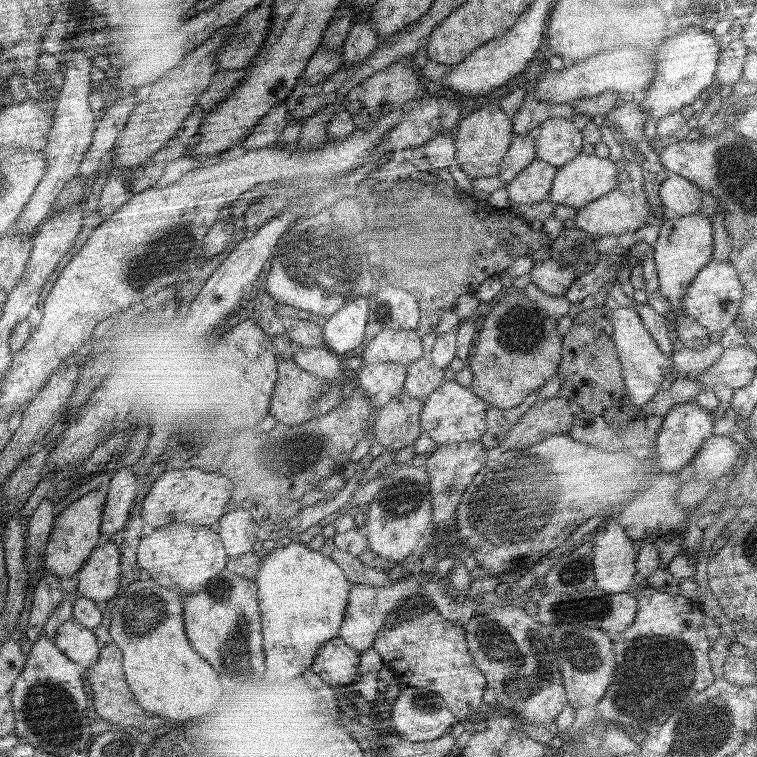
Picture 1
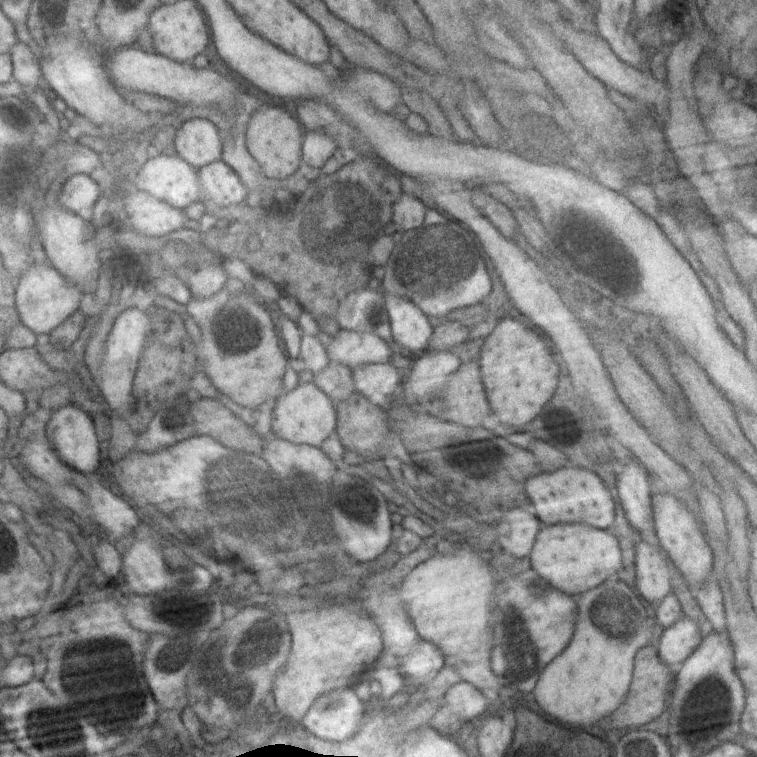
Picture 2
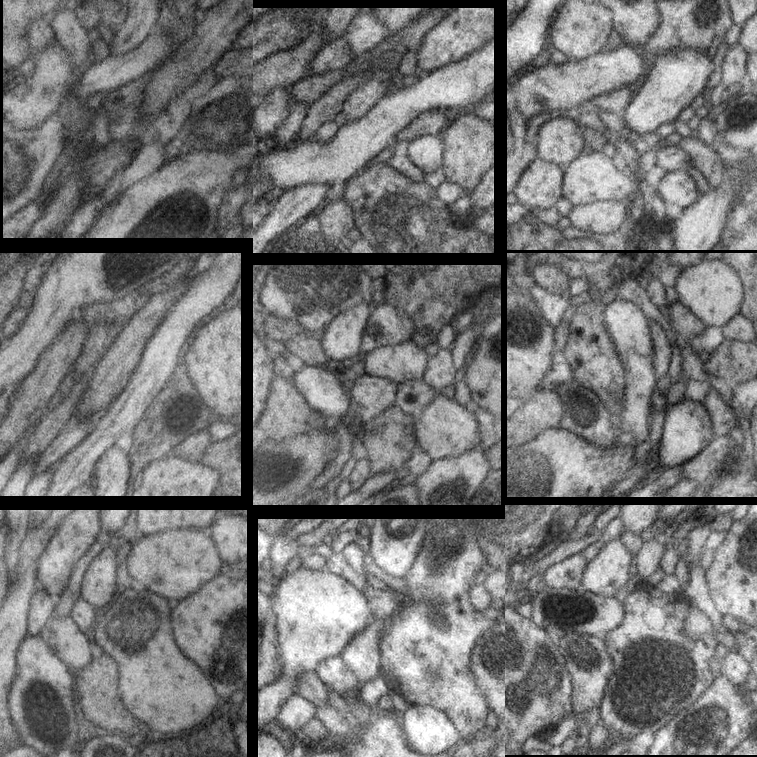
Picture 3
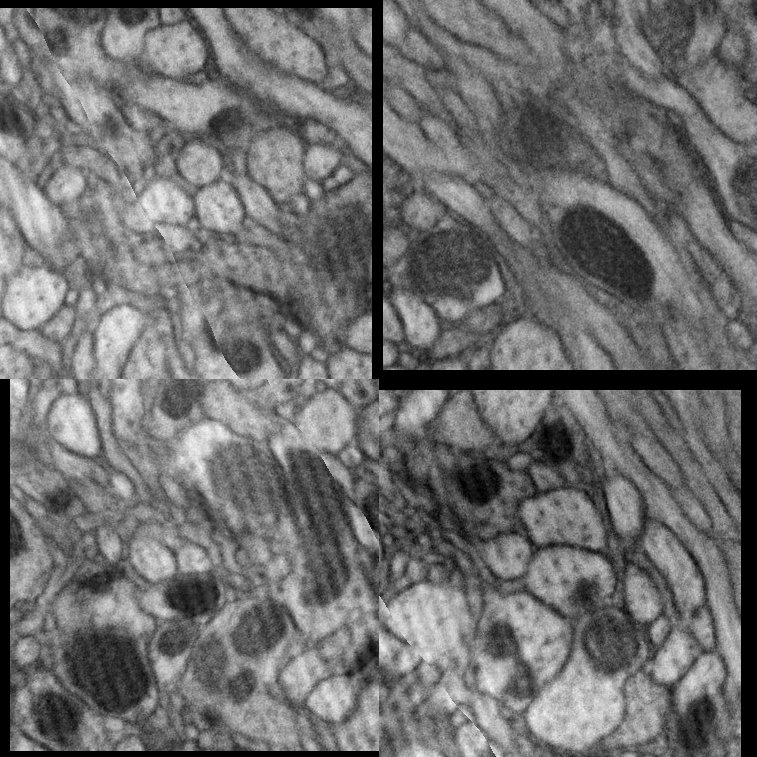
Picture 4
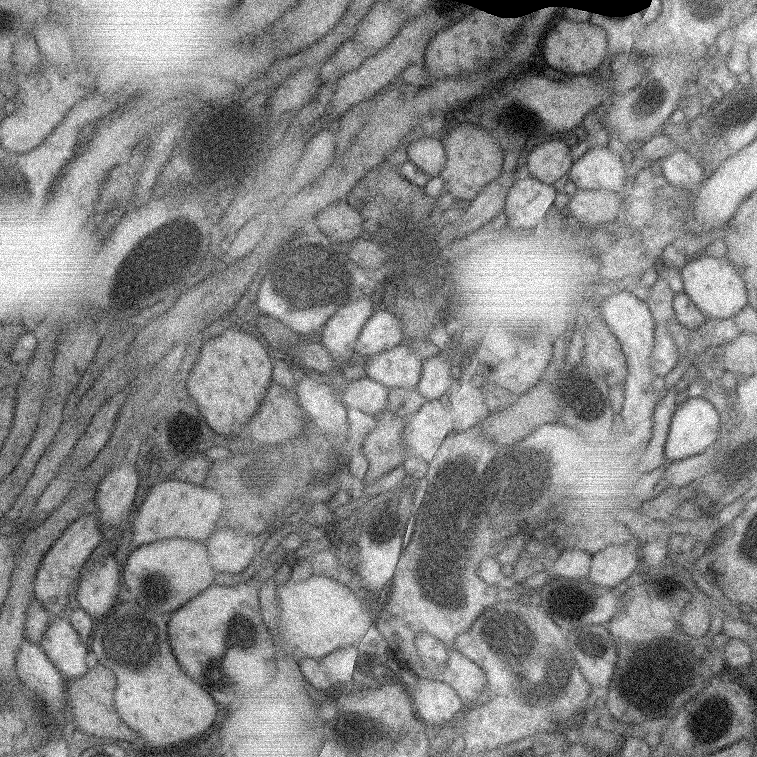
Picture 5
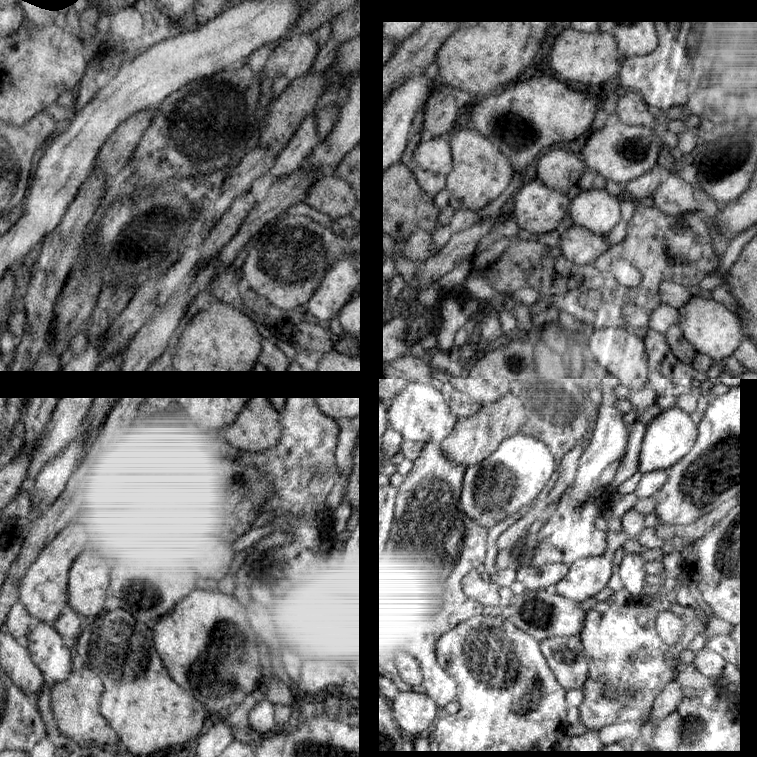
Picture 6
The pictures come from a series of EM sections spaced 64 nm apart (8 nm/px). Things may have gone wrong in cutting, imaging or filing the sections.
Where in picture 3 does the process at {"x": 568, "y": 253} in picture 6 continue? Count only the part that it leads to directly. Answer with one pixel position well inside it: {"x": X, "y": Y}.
{"x": 602, "y": 217}

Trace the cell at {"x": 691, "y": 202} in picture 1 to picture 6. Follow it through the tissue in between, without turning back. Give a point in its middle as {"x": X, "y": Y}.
{"x": 676, "y": 198}

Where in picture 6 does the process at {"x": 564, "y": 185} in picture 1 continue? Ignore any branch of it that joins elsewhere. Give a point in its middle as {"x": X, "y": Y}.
{"x": 597, "y": 210}

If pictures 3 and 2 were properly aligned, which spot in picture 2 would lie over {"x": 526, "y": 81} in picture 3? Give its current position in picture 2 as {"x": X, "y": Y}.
{"x": 232, "y": 83}

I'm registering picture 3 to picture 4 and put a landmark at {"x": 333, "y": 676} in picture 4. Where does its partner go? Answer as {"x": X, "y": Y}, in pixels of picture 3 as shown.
{"x": 430, "y": 708}

